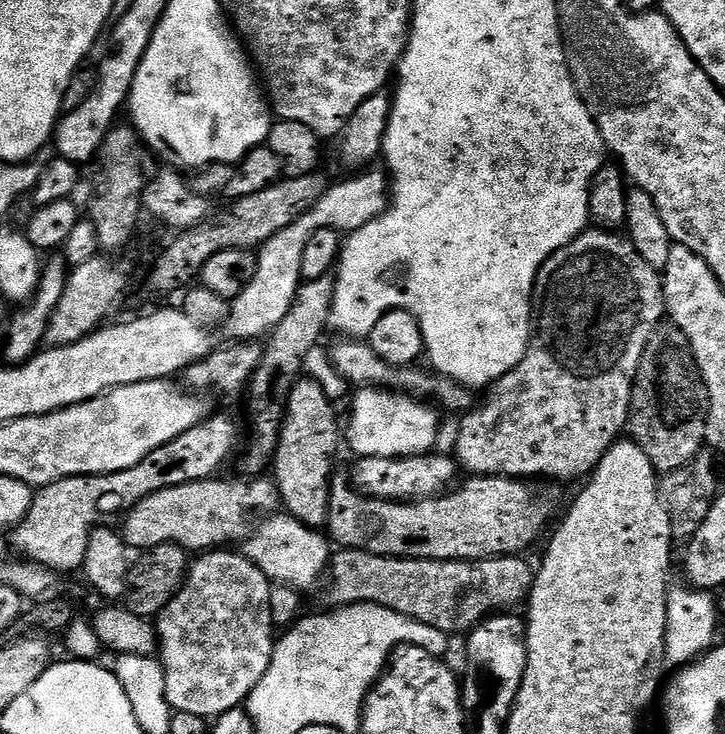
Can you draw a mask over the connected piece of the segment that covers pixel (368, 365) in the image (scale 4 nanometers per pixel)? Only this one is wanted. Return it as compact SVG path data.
M344 338L332 348L332 364L336 367L336 372L340 376L345 376L353 386L365 386L376 388L387 388L395 390L398 393L411 394L417 398L430 398L440 400L439 407L441 409L449 408L452 412L464 414L473 407L473 393L464 385L452 380L449 376L441 376L435 371L427 370L423 372L420 366L397 366L395 364L387 364L373 350L371 343L365 342L360 338Z

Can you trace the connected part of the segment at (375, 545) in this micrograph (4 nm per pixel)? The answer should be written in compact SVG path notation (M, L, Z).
M473 475L461 488L456 486L439 496L430 496L427 500L407 502L378 500L365 496L349 481L348 484L340 478L333 479L331 483L327 535L335 543L337 540L341 549L357 548L379 556L402 556L406 560L489 560L495 556L527 553L527 548L543 534L548 520L557 519L556 499L560 496L556 489L559 487L551 483L544 482L541 488L535 488L532 485L535 483L511 476Z

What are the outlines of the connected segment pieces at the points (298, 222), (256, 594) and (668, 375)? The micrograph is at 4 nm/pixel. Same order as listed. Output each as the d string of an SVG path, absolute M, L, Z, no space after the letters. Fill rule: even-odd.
M387 171L368 172L365 176L356 176L342 184L333 183L326 194L310 206L286 230L278 230L258 249L256 273L242 294L231 301L224 331L234 342L254 342L271 333L278 322L286 316L293 304L294 294L300 289L300 267L302 254L306 250L310 237L318 230L333 228L341 234L351 234L362 226L374 222L388 209L390 203L390 176Z
M209 550L199 557L200 560L191 565L188 570L188 578L184 582L184 588L178 595L162 609L158 619L155 621L156 632L160 636L160 651L158 659L163 664L165 670L166 682L166 698L169 706L176 712L185 712L186 714L194 714L195 716L203 716L205 718L215 718L226 714L226 710L234 710L241 707L251 696L254 686L258 686L258 682L262 682L262 674L266 674L266 670L270 670L270 662L272 661L272 651L276 648L277 637L272 636L274 625L272 615L270 614L270 590L272 584L267 576L262 574L262 570L258 570L258 566L254 566L254 562L250 562L239 551L236 550Z
M662 322L650 334L632 387L627 431L650 458L657 473L686 466L705 447L708 414L707 384L695 362L686 334L671 322Z

